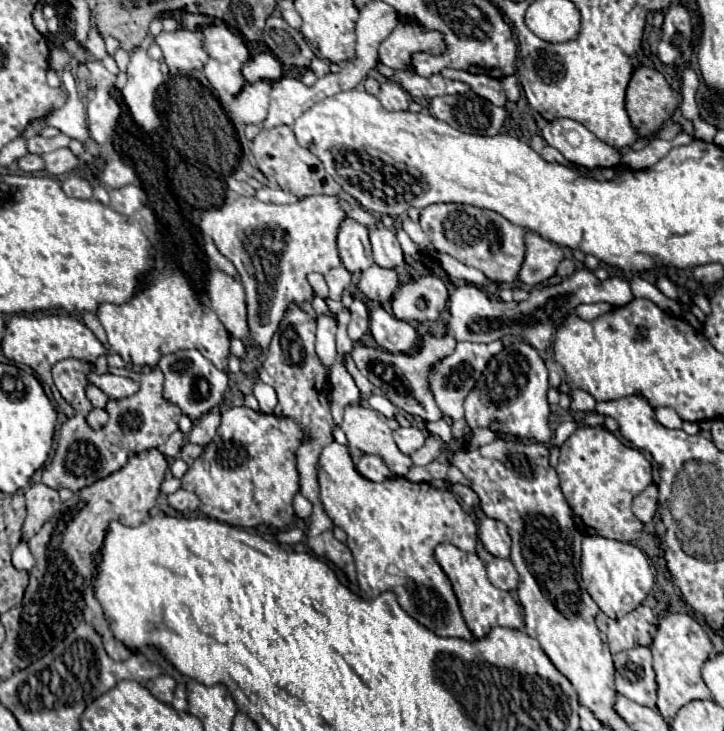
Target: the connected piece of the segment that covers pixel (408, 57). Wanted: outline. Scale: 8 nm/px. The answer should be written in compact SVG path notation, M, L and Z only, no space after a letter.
M398 23L390 37L380 45L378 59L386 67L394 71L412 69L412 55L414 53L428 53L428 55L442 55L446 51L444 35L438 31L428 31L420 25Z

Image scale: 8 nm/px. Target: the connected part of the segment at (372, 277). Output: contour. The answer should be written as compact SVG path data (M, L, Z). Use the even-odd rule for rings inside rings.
M372 265L366 269L358 281L358 289L372 301L378 301L388 309L394 291L398 289L398 277L392 269L382 269L378 265Z

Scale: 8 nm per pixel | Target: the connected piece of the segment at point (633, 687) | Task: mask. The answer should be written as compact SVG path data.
M648 647L628 649L614 655L614 685L624 697L656 709L656 679L652 671L652 653Z

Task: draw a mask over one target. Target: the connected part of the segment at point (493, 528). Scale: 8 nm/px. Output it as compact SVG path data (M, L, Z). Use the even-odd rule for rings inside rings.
M484 517L484 519L480 521L478 537L480 537L482 547L484 547L490 555L508 559L508 553L510 553L510 535L508 535L506 525L502 525L500 521L494 521L494 519Z

